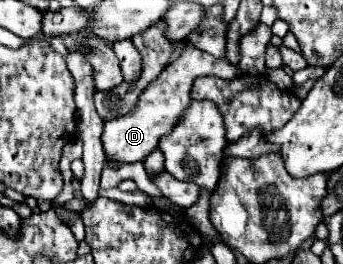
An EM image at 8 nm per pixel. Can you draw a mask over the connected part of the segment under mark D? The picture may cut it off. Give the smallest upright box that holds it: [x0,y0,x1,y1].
[101,47,239,165]

